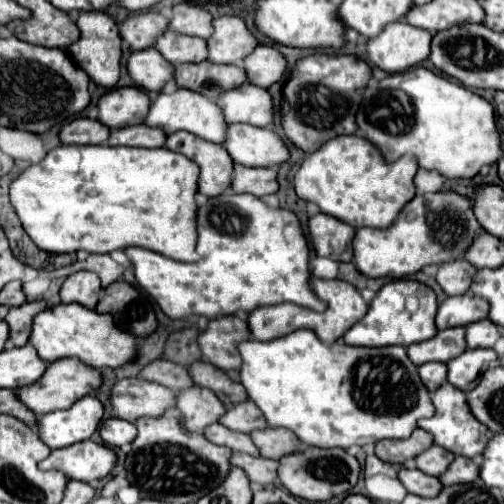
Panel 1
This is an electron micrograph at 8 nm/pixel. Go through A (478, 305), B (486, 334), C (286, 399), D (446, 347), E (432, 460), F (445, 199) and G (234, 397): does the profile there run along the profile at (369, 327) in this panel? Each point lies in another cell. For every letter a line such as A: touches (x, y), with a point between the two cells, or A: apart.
A: touches (435, 317)
B: apart
C: touches (372, 346)
D: touches (423, 340)
E: apart
F: touches (400, 278)
G: apart

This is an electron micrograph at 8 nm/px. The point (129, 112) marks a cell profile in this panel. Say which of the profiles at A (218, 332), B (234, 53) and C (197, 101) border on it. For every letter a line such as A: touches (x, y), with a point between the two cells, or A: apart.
A: apart
B: apart
C: touches (148, 111)

